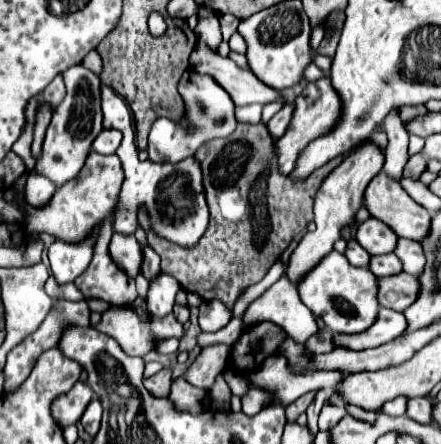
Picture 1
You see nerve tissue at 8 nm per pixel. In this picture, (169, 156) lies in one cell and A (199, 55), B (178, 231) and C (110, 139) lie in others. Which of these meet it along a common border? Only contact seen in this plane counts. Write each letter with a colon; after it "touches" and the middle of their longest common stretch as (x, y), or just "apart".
A: touches (216, 81)
B: touches (169, 162)
C: apart

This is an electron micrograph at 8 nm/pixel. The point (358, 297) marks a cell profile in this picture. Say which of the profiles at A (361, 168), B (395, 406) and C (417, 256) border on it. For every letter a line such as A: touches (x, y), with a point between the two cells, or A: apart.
A: touches (314, 266)
B: apart
C: apart

